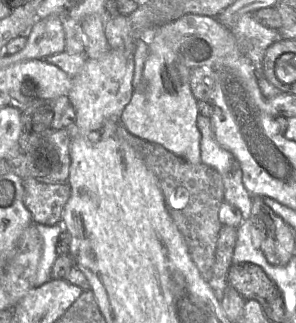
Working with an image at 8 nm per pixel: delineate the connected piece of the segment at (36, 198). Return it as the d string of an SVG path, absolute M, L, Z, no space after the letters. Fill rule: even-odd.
M26 177L22 180L23 201L36 224L52 226L61 222L71 194L68 183L49 184Z

